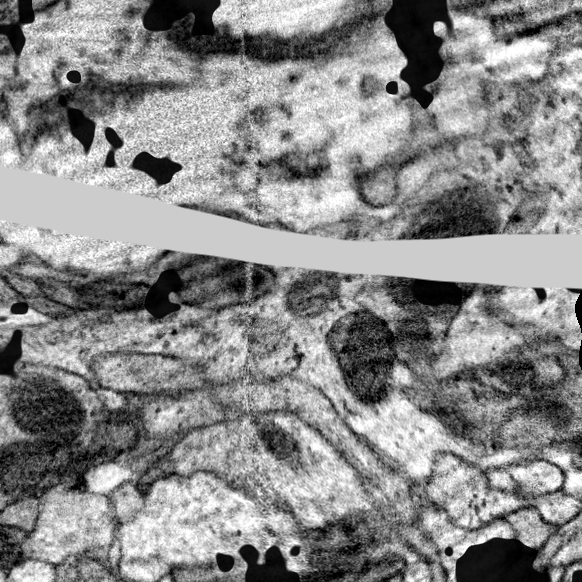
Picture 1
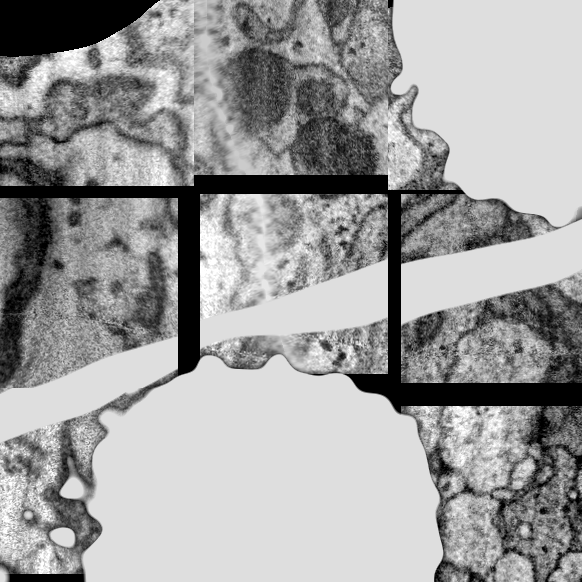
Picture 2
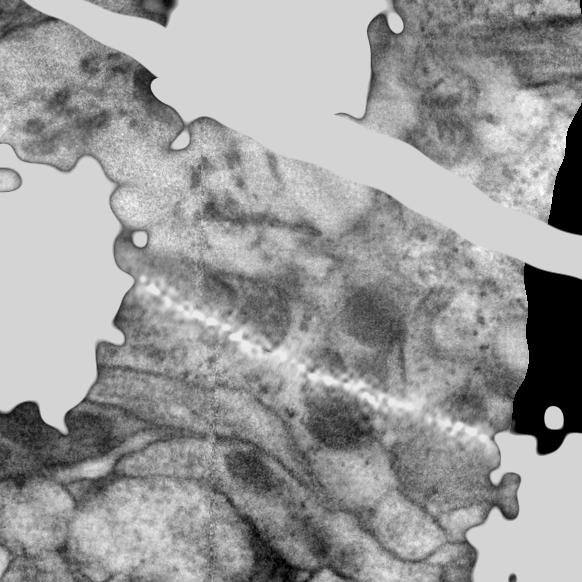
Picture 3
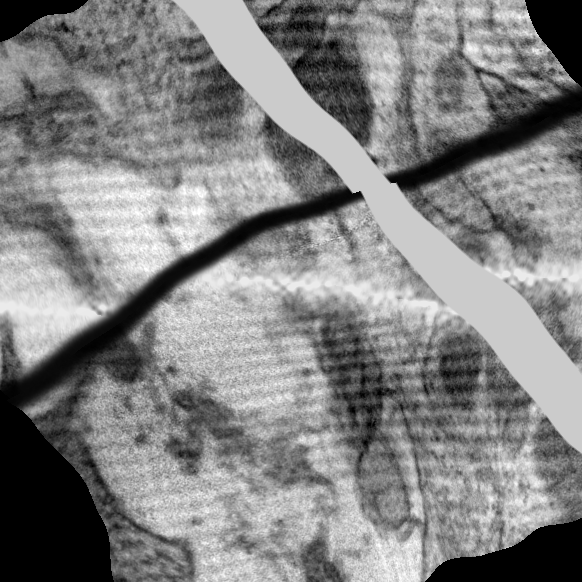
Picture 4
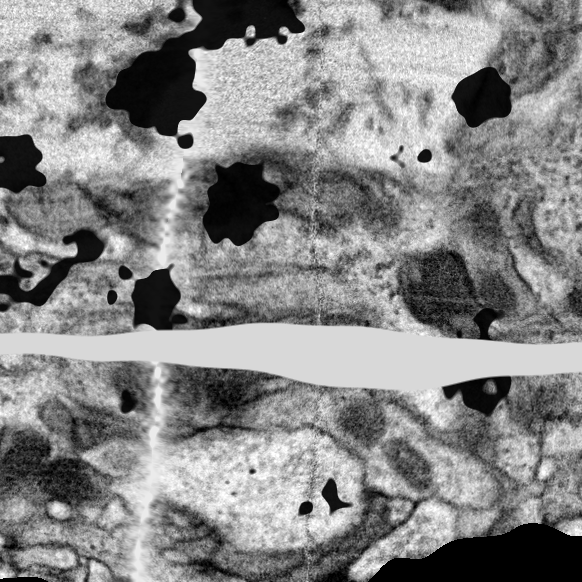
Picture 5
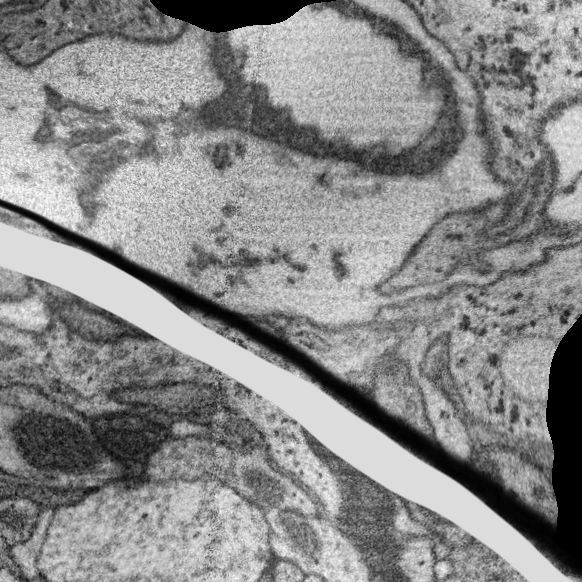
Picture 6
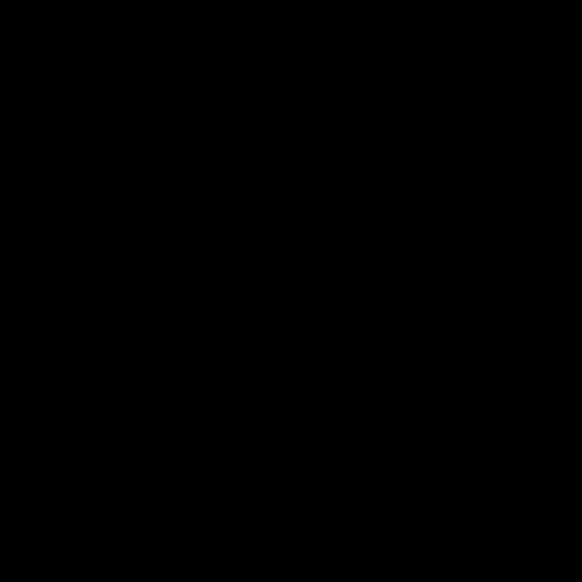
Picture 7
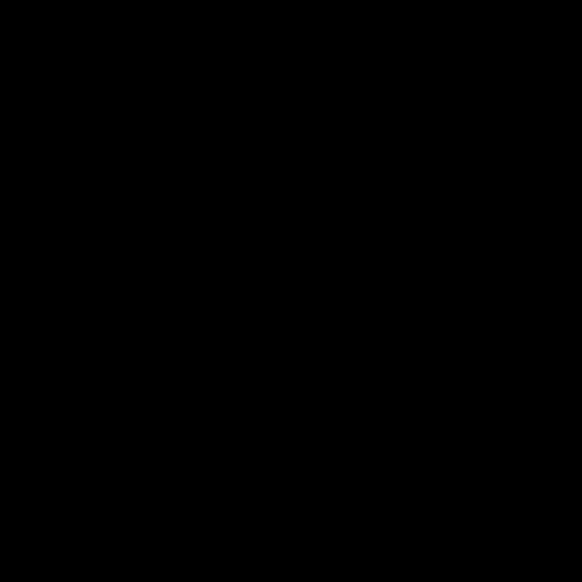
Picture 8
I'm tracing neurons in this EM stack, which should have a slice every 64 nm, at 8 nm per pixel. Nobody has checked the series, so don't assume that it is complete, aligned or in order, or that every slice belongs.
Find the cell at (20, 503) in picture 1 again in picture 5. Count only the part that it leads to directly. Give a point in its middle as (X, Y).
(110, 458)

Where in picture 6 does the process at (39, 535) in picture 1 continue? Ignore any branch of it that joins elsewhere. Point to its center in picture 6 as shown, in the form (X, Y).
(25, 555)

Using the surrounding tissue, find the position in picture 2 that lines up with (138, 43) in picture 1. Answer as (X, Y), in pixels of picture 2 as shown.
(22, 449)

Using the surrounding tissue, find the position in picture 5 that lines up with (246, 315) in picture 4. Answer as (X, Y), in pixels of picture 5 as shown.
(269, 107)

